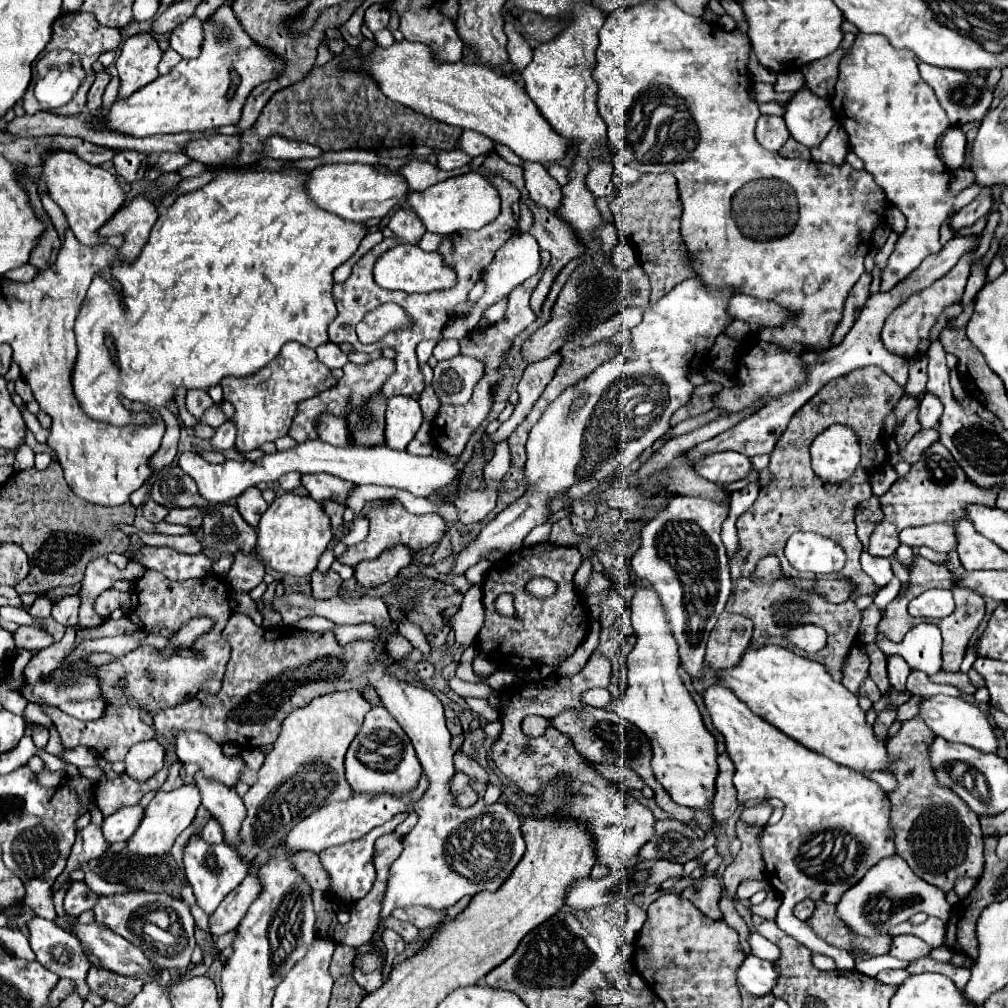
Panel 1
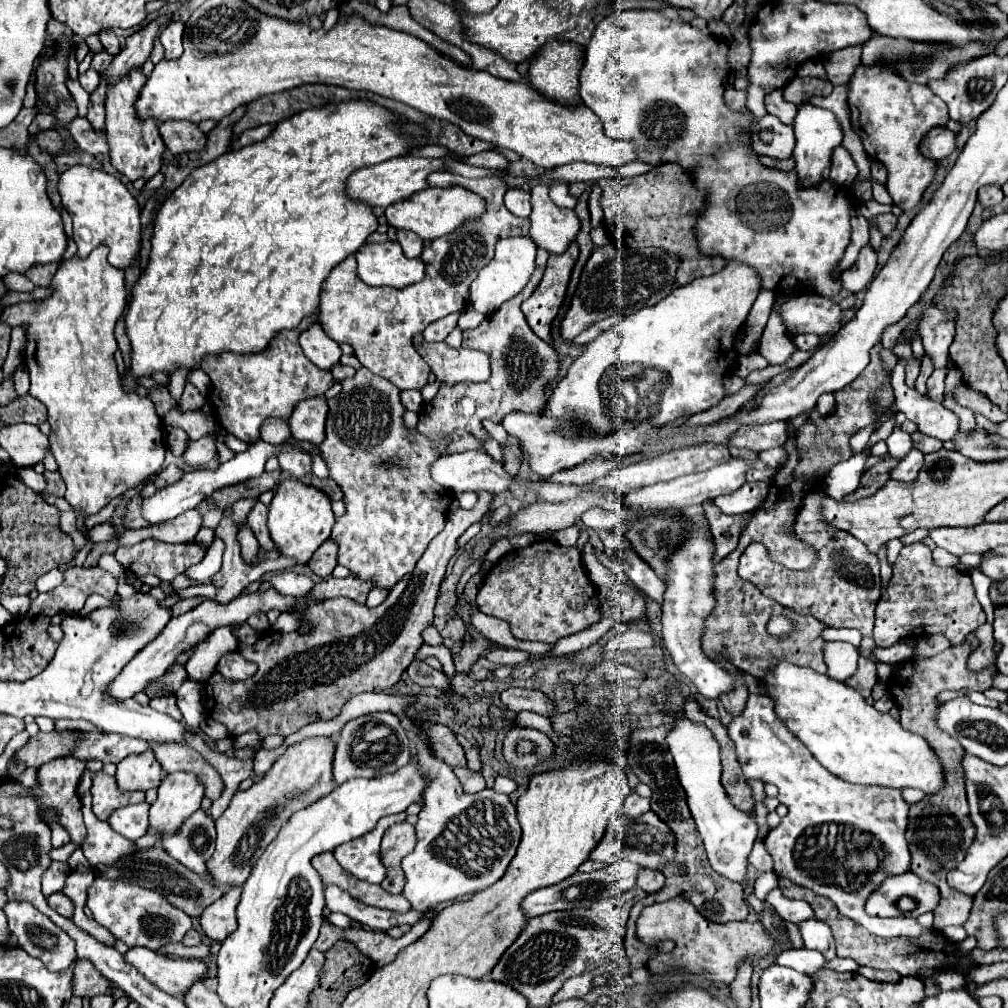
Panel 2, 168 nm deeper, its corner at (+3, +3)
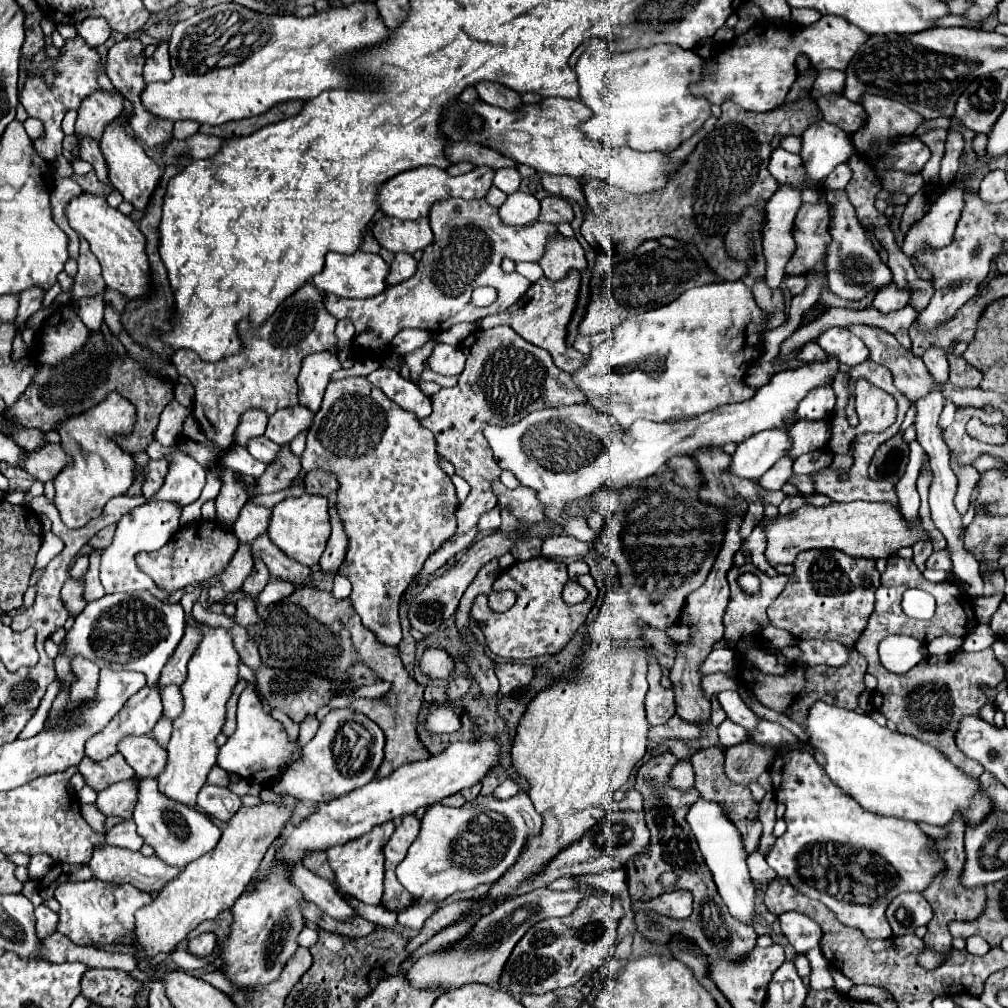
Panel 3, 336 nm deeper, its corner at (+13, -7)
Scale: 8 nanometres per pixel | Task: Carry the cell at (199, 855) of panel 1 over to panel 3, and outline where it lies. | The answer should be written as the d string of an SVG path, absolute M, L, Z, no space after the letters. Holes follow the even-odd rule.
M136 778L136 786L138 800L134 806L134 822L138 826L138 834L156 850L156 856L166 864L184 870L188 862L204 856L218 844L222 830L206 814L194 810L192 806L180 806L180 802L174 802L172 798L160 794L156 778Z

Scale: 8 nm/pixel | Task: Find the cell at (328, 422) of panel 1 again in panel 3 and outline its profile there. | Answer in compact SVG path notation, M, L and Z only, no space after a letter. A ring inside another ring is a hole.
M292 406L292 408L282 408L274 412L268 418L266 426L266 438L276 442L276 444L290 444L298 432L306 430L312 422L312 412L306 410L304 406Z

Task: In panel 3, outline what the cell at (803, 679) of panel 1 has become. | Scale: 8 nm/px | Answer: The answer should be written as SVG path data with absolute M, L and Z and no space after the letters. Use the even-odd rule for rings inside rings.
M816 702L810 708L804 726L806 732L812 736L810 746L814 748L816 762L826 770L832 782L842 786L842 790L856 798L858 804L862 804L868 812L910 820L916 824L924 822L932 826L946 826L954 820L956 814L964 820L966 826L978 826L978 822L982 822L992 812L992 802L988 794L982 792L982 784L978 778L966 776L966 772L946 760L946 756L934 746L924 744L914 736L904 736L890 728L882 728L868 714L830 706L826 702Z

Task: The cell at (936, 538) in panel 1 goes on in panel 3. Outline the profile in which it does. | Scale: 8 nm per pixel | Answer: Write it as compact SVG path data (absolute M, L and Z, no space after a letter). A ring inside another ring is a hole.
M948 550L932 552L932 556L926 560L926 568L932 568L932 570L950 570L952 568L950 552Z

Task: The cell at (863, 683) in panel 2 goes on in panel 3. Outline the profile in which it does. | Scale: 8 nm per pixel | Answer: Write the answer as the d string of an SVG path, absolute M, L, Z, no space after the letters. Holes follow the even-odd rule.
M854 646L848 648L850 652L850 660L838 668L834 666L808 666L804 670L806 674L806 686L800 690L800 694L796 696L796 702L792 704L792 714L790 718L796 722L796 724L804 724L806 720L806 714L810 710L810 706L818 700L824 700L828 704L836 704L840 708L848 708L848 710L854 710L858 706L858 696L862 694L864 690L864 672L866 672L866 658L862 658L862 654L858 654L858 650Z

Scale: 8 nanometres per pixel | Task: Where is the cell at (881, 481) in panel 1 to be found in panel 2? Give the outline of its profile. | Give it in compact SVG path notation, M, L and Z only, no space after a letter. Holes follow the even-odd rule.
M912 448L910 454L890 472L890 476L894 480L904 480L904 482L914 480L922 466L924 466L924 454L920 450L916 450L916 448Z

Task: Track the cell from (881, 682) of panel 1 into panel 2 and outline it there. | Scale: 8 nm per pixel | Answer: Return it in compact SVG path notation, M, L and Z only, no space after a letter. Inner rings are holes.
M822 488L812 490L804 500L806 504L802 504L802 512L798 514L800 518L796 524L798 536L802 536L802 540L818 550L818 562L810 570L788 570L786 566L774 562L762 544L750 544L740 556L738 576L756 584L764 596L780 602L782 606L794 608L800 614L812 614L832 628L858 628L862 632L860 654L868 660L878 662L872 656L876 648L872 638L874 608L876 600L880 598L878 558L872 556L860 540L840 528L826 524L826 520L820 518L824 498L826 494Z

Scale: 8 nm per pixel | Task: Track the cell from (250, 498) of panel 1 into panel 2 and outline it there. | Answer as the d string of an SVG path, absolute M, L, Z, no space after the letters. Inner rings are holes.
M260 500L252 506L252 510L248 512L248 526L252 528L252 532L254 532L254 536L256 536L256 540L260 542L260 546L264 548L264 550L272 550L274 548L274 542L270 540L270 534L268 534L268 528L266 528L266 512L268 512L268 508L266 508L266 504L262 504Z

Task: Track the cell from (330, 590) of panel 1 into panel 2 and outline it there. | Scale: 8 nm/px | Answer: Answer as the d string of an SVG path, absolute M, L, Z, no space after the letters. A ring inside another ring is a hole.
M326 540L326 542L314 552L312 560L308 562L310 570L312 570L316 576L320 576L320 578L330 578L334 566L338 564L338 562L336 562L336 550L338 550L336 544L334 544L332 540Z

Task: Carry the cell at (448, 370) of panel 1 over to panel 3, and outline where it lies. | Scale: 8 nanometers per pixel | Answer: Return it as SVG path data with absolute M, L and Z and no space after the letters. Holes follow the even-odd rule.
M438 344L430 354L430 370L444 376L456 376L464 370L464 354L454 346Z

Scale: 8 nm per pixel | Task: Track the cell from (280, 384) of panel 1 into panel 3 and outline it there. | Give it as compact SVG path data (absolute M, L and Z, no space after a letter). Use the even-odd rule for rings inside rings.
M310 282L286 298L286 302L282 302L260 326L252 326L248 320L242 320L236 330L244 348L234 356L226 356L218 362L204 362L192 350L178 350L172 358L178 374L184 374L196 388L194 416L208 438L206 444L182 438L174 448L182 454L194 456L194 460L204 468L218 462L222 450L228 450L230 444L234 444L234 430L242 412L260 408L272 416L278 408L296 406L296 378L302 360L308 354L326 352L330 350L330 344L338 342L334 334L336 318L324 308L324 294Z

